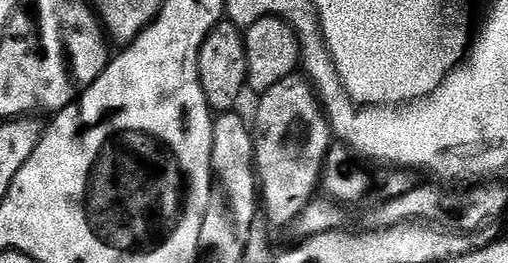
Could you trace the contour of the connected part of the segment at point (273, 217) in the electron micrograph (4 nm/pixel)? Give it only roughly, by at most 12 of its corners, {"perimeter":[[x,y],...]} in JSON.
{"perimeter":[[302,76],[257,101],[260,202],[288,228],[319,193],[330,121]]}

